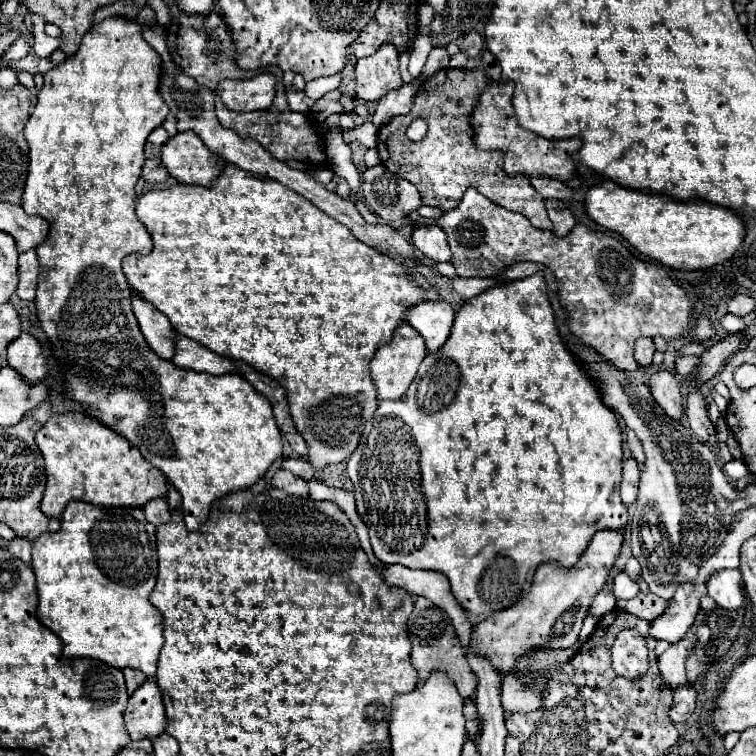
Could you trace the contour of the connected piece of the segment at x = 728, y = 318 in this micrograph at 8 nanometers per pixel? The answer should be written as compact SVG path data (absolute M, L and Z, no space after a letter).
M725 314L723 320L721 320L721 326L723 326L723 330L727 330L727 332L741 332L741 330L745 328L745 322L743 322L743 318L739 318L739 316Z

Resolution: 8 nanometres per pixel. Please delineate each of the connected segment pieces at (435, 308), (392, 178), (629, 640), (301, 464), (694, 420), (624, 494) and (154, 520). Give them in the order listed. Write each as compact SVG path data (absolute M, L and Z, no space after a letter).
M427 300L421 302L419 306L413 306L407 312L405 322L409 322L409 326L423 336L427 350L435 352L447 342L451 334L453 318L455 318L455 310L447 302Z
M381 164L363 172L361 192L365 196L367 206L385 222L401 220L421 206L417 186L409 184L397 174L391 174Z
M623 630L613 644L613 668L625 678L639 678L647 672L647 646L637 630Z
M285 458L281 468L293 472L295 476L303 478L303 480L311 480L315 478L315 468L305 460L305 458Z
M693 390L693 392L687 396L687 422L689 422L689 428L693 430L693 434L695 434L701 442L707 442L709 436L715 432L715 426L711 424L709 414L707 414L705 398L703 398L703 394L697 392L697 390Z
M635 458L623 462L623 480L621 480L621 502L631 506L637 498L637 484L639 484L639 466Z
M157 498L157 500L151 500L143 506L145 510L145 518L147 522L151 522L153 526L159 526L159 524L167 524L169 522L169 506L167 506L167 500L165 498Z

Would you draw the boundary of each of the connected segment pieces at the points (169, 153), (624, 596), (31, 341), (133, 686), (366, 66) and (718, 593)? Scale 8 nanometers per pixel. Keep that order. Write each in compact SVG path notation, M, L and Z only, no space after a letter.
M179 132L169 138L161 158L169 174L183 184L209 186L225 168L225 160L215 156L193 132Z
M619 572L613 580L613 596L615 600L631 600L633 596L639 594L639 586L625 574L625 572Z
M21 334L17 340L9 344L7 360L9 360L9 366L17 370L29 386L41 382L47 374L47 362L45 362L41 344L29 334Z
M125 668L123 674L125 674L125 682L127 682L127 692L129 692L129 694L133 694L133 692L147 680L147 676L145 676L143 672L133 670L133 668Z
M391 44L381 46L373 56L355 64L355 92L365 102L377 102L387 92L403 86L399 56Z
M719 570L707 582L707 594L725 610L737 610L743 604L741 594L741 572L739 570Z

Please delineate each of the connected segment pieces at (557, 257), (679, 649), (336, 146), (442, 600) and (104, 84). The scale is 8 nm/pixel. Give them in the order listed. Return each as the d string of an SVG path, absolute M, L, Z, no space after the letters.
M469 188L459 202L455 210L445 212L437 226L441 226L447 234L449 246L453 250L451 264L455 266L457 276L461 278L493 278L513 266L515 262L541 262L547 268L553 270L557 282L559 282L559 304L569 312L569 320L565 320L567 328L575 338L579 338L583 344L595 348L601 356L605 356L609 362L613 362L621 370L637 370L637 362L633 360L633 344L637 338L643 336L663 336L667 342L681 338L689 326L693 324L693 304L687 298L687 294L669 278L665 268L653 262L639 260L635 254L631 254L621 240L613 238L611 234L593 232L581 224L577 224L569 236L557 238L549 230L537 230L531 226L531 222L511 210L505 210L491 200L487 200L483 194L479 194L475 188Z
M691 628L681 642L673 644L671 650L665 650L665 654L661 656L661 678L669 688L687 684L685 660L689 650L695 646L695 642L697 642L697 636L695 636L695 630Z
M339 126L329 130L327 140L325 140L325 154L327 154L327 162L329 162L331 170L337 176L345 178L349 182L351 190L359 188L359 172L355 170L355 166L351 162L351 148L343 142Z
M399 564L387 566L385 570L381 570L381 574L389 582L389 586L403 588L413 596L425 596L435 606L445 610L455 626L455 632L457 632L463 648L467 650L467 646L471 642L471 628L473 626L467 620L467 612L455 602L451 588L449 588L449 580L445 578L445 574L431 572L431 570L411 570L411 568L399 566Z
M107 18L103 22L99 22L97 26L93 26L91 32L87 32L81 40L81 46L77 50L75 56L69 56L63 64L51 68L45 74L45 84L39 90L39 98L37 98L37 106L25 126L25 138L29 142L29 172L27 172L27 182L23 188L23 200L21 200L21 208L27 214L37 214L41 218L45 218L49 222L49 234L45 238L45 242L41 242L41 246L37 246L37 260L39 260L39 278L37 278L37 294L35 294L35 306L37 306L37 318L39 324L51 344L51 352L55 356L55 360L61 366L61 394L67 400L73 400L77 404L85 404L87 410L85 414L95 418L97 422L105 424L107 428L115 430L117 434L121 434L123 438L129 440L129 444L133 444L135 448L141 450L141 454L145 456L145 460L149 460L157 470L161 470L167 480L181 492L181 504L183 504L183 520L187 530L197 530L209 514L209 504L233 490L243 490L253 486L261 476L265 476L265 472L269 470L269 466L283 456L283 444L281 444L281 434L279 428L275 424L273 418L273 410L269 400L263 394L257 394L257 390L253 390L253 386L239 374L221 374L221 376L209 376L205 372L193 372L189 368L179 368L173 362L161 360L145 342L139 324L135 320L135 314L131 310L131 290L127 286L127 280L121 272L121 262L125 256L129 254L149 254L153 250L153 242L149 232L145 230L145 226L137 220L135 216L135 184L141 176L141 168L145 162L143 156L143 146L147 142L147 136L163 124L165 116L169 114L169 108L165 106L165 102L161 100L157 88L159 88L159 70L161 70L161 58L159 54L143 40L141 36L141 26L135 20L125 20L125 18Z

